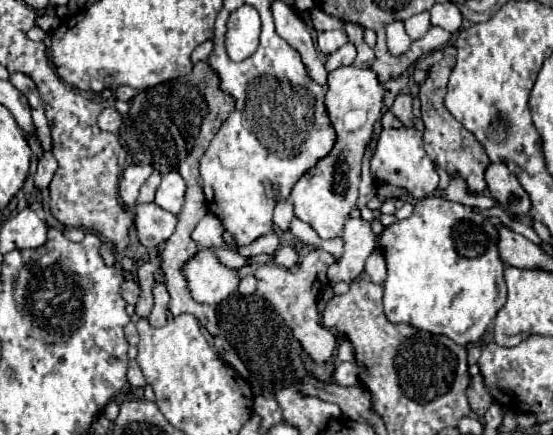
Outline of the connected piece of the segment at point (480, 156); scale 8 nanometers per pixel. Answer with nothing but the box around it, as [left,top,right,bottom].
[419,47,491,195]

